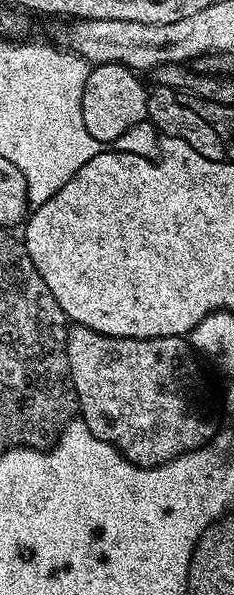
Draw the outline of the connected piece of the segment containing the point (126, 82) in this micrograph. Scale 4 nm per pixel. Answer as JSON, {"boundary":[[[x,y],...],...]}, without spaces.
{"boundary":[[[99,64],[90,69],[84,84],[81,109],[84,129],[91,138],[103,146],[116,143],[127,130],[138,127],[148,117],[148,93],[140,80],[142,79],[132,69],[123,64]]]}

